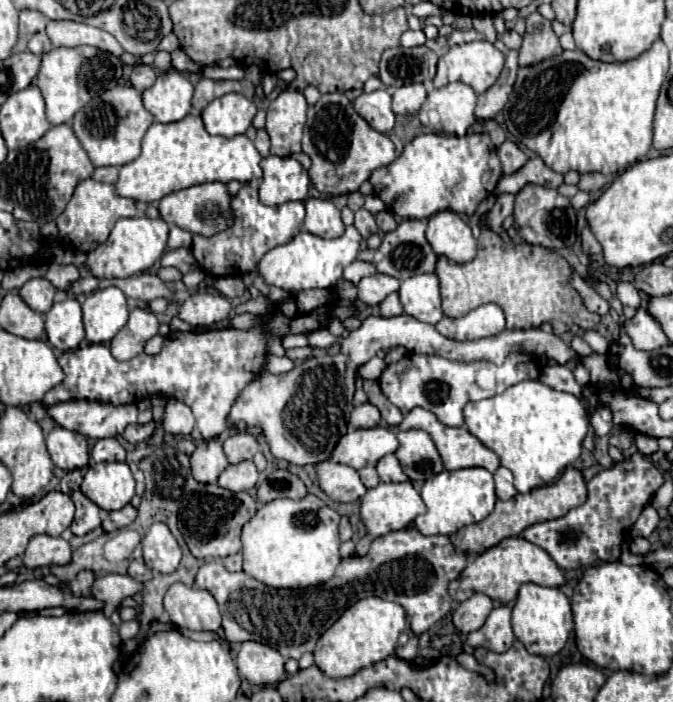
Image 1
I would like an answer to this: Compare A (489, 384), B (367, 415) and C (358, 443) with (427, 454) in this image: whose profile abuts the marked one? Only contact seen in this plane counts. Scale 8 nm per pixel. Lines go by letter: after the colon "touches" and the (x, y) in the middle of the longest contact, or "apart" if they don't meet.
A: apart
B: apart
C: touches (398, 440)

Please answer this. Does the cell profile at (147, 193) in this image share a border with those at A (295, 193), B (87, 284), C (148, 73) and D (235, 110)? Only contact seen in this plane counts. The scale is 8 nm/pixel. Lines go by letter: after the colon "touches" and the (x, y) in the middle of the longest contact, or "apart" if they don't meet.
A: touches (261, 170)
B: apart
C: apart
D: touches (216, 134)

